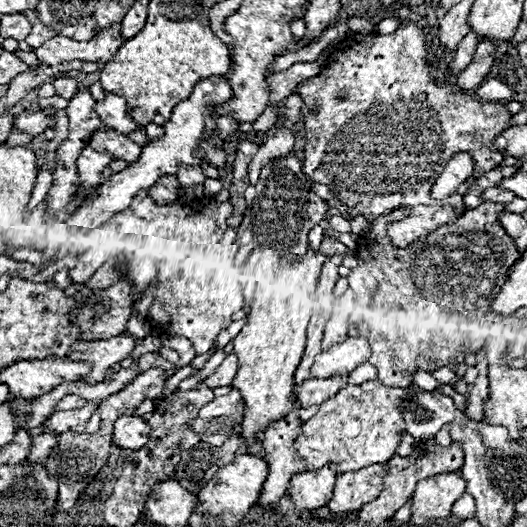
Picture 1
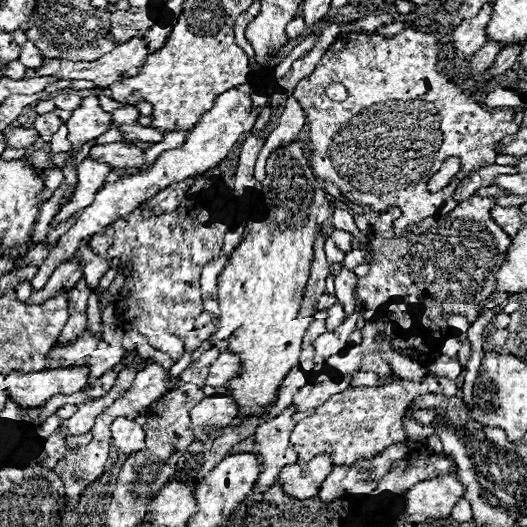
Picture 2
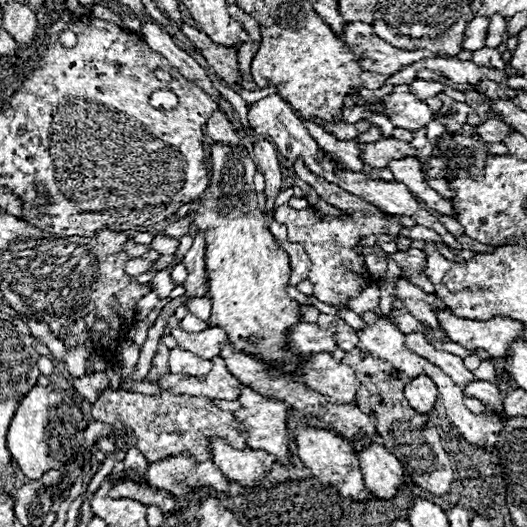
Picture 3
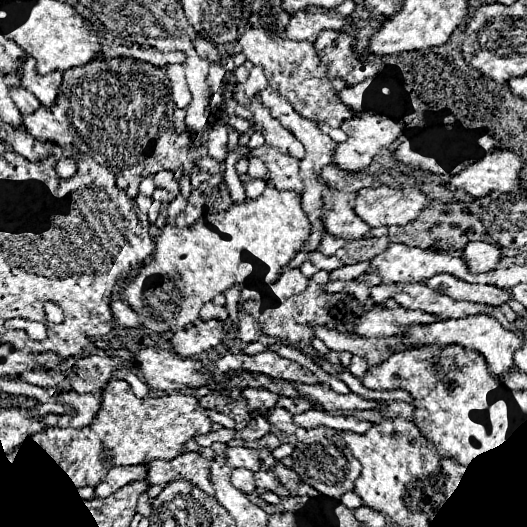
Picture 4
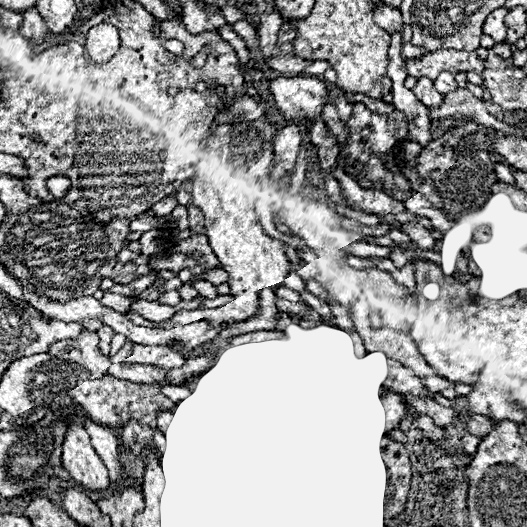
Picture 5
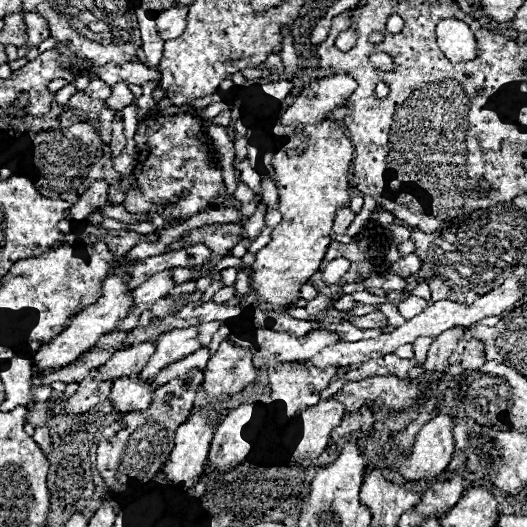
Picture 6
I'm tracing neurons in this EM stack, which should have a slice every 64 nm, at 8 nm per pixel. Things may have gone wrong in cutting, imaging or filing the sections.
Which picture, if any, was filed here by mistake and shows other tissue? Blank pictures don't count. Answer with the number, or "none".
none

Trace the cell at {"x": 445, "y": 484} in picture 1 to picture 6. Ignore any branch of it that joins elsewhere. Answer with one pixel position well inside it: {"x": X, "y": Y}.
{"x": 432, "y": 454}

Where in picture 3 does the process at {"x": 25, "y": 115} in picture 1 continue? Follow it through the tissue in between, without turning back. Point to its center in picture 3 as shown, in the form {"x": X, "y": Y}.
{"x": 492, "y": 131}

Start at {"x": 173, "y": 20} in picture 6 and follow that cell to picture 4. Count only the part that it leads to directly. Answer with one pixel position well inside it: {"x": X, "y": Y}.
{"x": 193, "y": 467}

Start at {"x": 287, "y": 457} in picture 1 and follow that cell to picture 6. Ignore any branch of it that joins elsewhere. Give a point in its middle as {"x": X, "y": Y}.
{"x": 293, "y": 386}

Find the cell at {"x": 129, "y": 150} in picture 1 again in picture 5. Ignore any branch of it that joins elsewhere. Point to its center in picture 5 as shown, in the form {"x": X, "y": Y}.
{"x": 454, "y": 175}

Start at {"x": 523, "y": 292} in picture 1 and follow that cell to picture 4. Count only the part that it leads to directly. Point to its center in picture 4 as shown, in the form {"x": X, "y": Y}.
{"x": 55, "y": 34}

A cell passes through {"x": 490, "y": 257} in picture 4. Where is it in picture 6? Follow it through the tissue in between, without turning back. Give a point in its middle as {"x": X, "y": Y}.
{"x": 127, "y": 394}

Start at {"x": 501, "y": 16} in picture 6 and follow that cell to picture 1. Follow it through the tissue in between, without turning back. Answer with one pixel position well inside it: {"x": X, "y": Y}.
{"x": 453, "y": 29}

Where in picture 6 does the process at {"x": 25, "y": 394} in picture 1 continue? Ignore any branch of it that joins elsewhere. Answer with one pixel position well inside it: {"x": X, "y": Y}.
{"x": 101, "y": 318}

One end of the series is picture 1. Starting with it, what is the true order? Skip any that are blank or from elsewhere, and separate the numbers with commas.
1, 2, 3, 4, 5, 6

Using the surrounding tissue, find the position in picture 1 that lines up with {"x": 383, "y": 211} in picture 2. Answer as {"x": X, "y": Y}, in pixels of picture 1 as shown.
{"x": 384, "y": 215}

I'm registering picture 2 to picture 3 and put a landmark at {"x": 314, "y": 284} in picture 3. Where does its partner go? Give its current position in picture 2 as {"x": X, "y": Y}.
{"x": 193, "y": 316}

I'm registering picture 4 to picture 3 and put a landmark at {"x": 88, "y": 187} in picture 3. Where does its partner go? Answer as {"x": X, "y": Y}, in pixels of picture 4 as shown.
{"x": 80, "y": 213}

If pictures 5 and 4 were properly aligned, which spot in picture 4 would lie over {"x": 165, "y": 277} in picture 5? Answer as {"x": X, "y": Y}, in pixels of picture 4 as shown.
{"x": 212, "y": 156}

